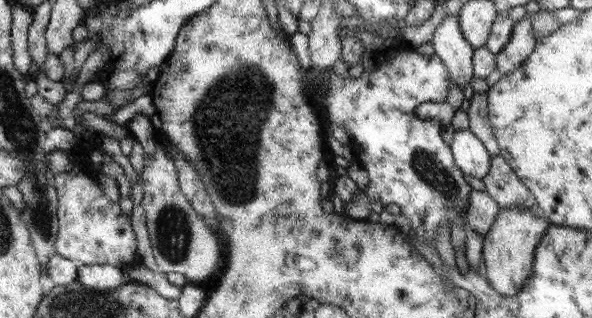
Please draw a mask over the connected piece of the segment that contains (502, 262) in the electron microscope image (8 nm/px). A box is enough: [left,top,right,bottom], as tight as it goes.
[482,207,549,298]

